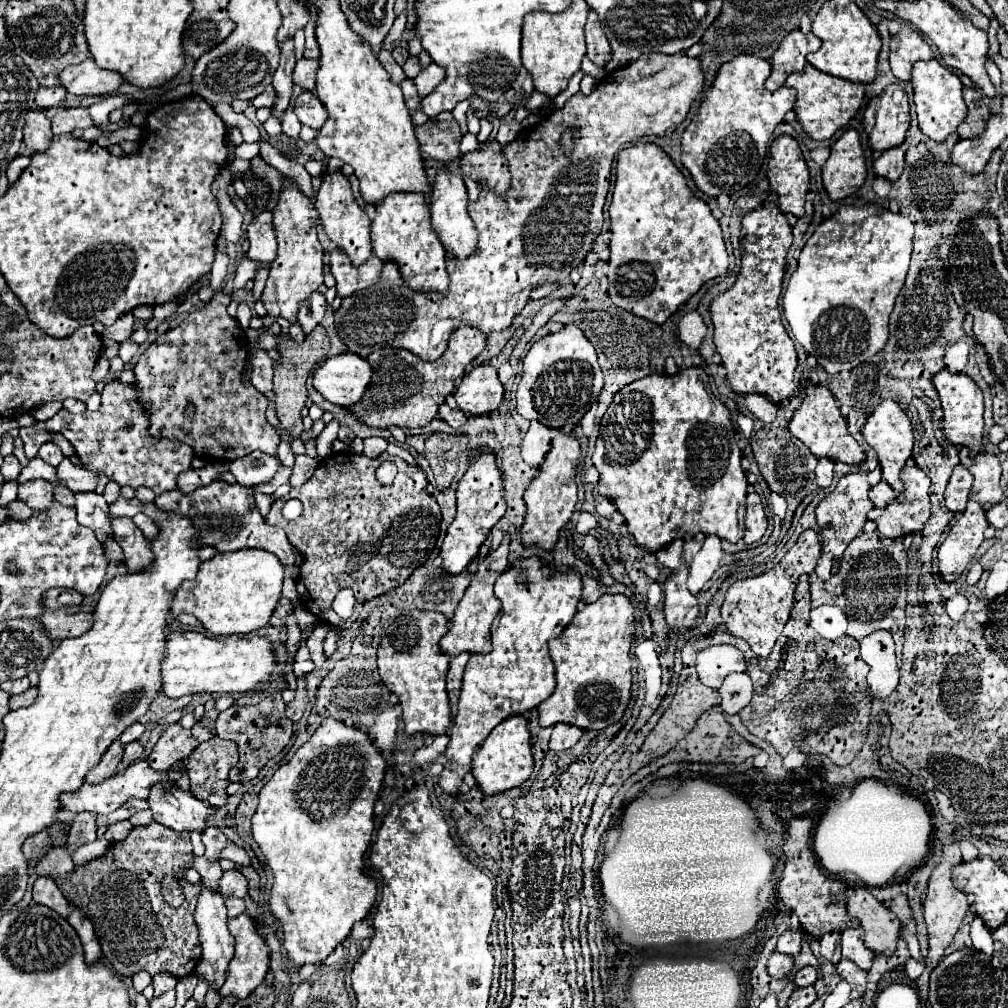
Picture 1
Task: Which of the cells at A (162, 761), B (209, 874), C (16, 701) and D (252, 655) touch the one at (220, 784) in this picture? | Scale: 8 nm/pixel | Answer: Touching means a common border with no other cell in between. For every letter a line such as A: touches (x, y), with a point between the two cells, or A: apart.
A: touches (191, 752)
B: apart
C: apart
D: apart

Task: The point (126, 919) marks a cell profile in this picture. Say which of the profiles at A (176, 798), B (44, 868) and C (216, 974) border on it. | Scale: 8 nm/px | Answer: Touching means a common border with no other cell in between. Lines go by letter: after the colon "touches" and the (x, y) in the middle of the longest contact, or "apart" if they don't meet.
A: touches (170, 827)
B: touches (68, 877)
C: touches (196, 926)

